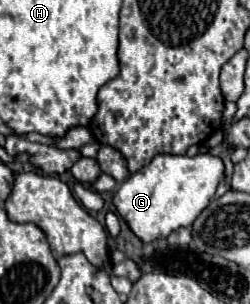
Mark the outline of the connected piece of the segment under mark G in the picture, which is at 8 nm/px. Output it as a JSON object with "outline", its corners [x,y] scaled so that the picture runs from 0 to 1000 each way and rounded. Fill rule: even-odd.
{"outline":[[[628,510],[564,563],[516,576],[460,628],[452,668],[468,701],[508,727],[516,753],[572,793],[668,780],[684,760],[756,747],[780,714],[836,674],[876,595],[892,589],[892,536],[852,510]]]}

